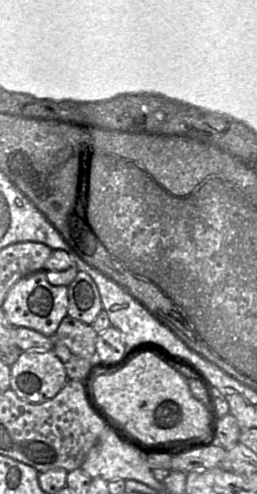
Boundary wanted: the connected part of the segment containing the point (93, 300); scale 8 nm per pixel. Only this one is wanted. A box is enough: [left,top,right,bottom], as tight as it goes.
[67,271,103,325]

